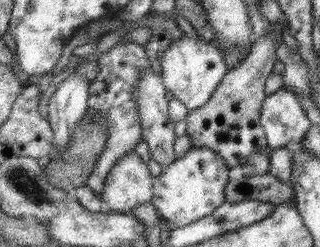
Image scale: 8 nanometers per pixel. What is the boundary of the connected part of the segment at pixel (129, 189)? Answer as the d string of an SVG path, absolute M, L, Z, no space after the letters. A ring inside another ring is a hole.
M131 150L116 163L101 194L106 209L114 213L128 213L155 195L154 179L142 158Z

